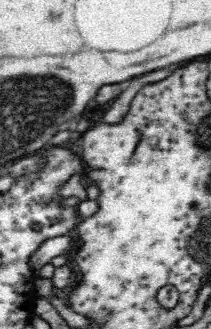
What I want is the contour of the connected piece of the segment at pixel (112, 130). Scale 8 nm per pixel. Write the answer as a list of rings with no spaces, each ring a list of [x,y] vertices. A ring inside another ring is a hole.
[[[95,122],[82,137],[80,159],[90,170],[112,170],[122,160],[132,158],[138,140],[140,134],[122,122],[113,125]]]

